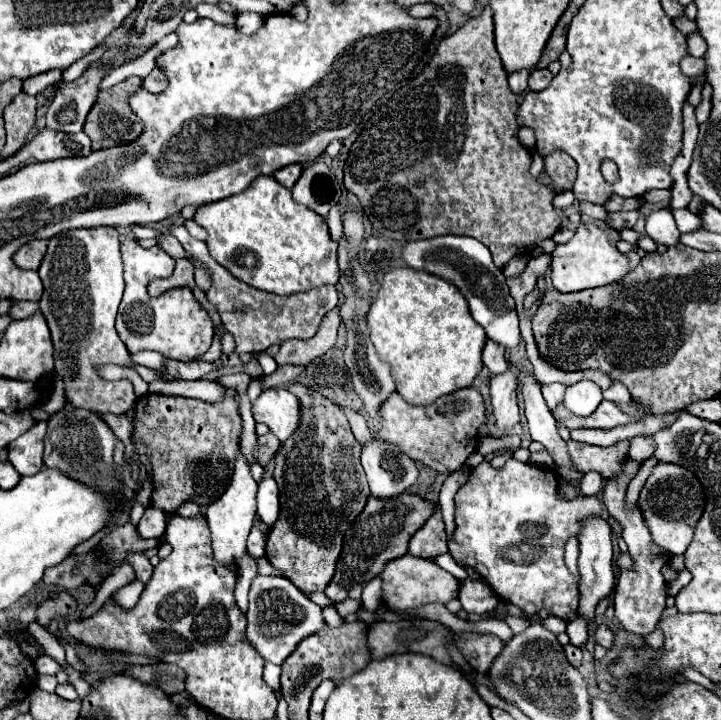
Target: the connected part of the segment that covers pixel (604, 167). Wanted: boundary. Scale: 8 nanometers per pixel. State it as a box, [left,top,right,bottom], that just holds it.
[601,159,618,183]

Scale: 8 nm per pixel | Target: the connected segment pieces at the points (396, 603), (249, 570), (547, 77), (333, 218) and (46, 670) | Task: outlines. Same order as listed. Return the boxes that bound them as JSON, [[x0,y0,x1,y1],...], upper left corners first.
[[381,554,459,610],[235,552,259,612],[529,68,553,92],[325,206,341,242],[35,654,61,674]]

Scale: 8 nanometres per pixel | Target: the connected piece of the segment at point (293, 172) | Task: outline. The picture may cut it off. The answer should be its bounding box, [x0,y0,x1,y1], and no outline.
[273,164,301,188]

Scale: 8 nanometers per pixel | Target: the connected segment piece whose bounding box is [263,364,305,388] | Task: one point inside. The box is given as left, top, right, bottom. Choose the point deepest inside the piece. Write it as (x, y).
(286, 374)

